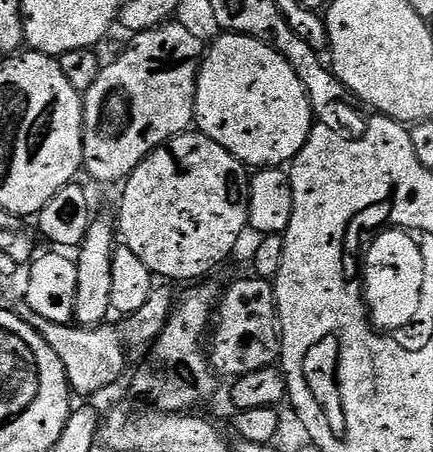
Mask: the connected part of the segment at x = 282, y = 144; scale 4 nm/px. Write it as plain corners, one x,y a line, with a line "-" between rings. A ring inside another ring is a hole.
231,32
221,33
221,38
217,40
213,46
207,47
206,53
200,64
200,74
196,78
196,113
194,115
194,126
199,133
205,134
210,140
214,140
218,144
222,144
222,148
226,148
226,152
230,152
240,162
244,163
248,168
280,168
285,164
291,163
296,157
296,153
306,144
306,140
310,136
314,125
314,111
306,88
302,84
302,80
298,80
298,76
294,72
294,68
283,58
273,46
267,46
262,40
251,38
245,34
234,34

